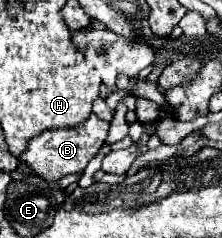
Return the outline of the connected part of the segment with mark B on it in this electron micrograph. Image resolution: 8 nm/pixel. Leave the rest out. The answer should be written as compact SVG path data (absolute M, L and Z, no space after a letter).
M92 115L90 119L86 119L78 127L72 127L72 129L48 129L48 131L40 133L38 137L34 137L28 143L28 149L20 155L20 159L24 163L28 163L32 167L32 171L36 175L40 175L42 179L46 179L50 183L56 183L68 173L84 171L88 161L106 143L106 137L108 137L108 121L102 121L96 115Z

